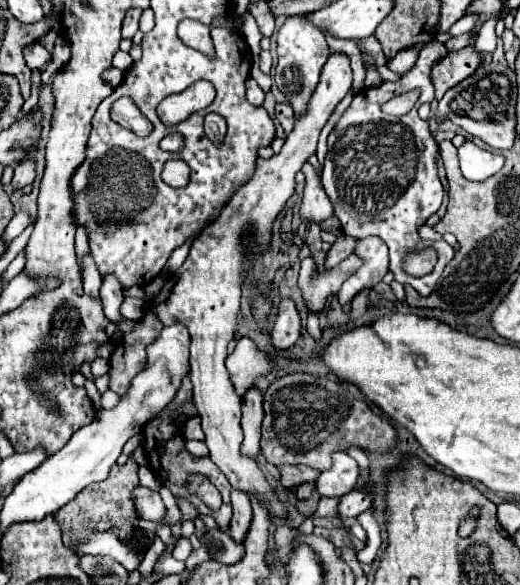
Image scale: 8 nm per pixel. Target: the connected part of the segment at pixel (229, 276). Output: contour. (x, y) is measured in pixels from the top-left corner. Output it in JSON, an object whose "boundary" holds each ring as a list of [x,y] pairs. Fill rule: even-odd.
{"boundary":[[[330,52],[330,58],[328,62],[324,64],[322,68],[322,74],[320,74],[320,82],[310,98],[310,104],[308,104],[308,112],[306,116],[302,116],[296,124],[294,124],[294,130],[288,134],[282,150],[278,154],[274,154],[272,158],[264,160],[264,158],[258,158],[258,164],[256,164],[256,172],[254,176],[250,178],[250,182],[246,186],[242,186],[234,198],[226,204],[226,208],[222,210],[222,214],[212,222],[212,226],[204,228],[202,234],[192,242],[190,246],[190,254],[186,258],[186,262],[174,272],[170,274],[170,278],[164,282],[162,290],[150,300],[150,308],[154,314],[158,314],[158,320],[164,324],[164,326],[170,326],[174,322],[180,322],[188,328],[190,336],[192,336],[192,346],[190,346],[190,378],[192,378],[192,384],[194,384],[194,406],[198,410],[198,416],[202,418],[202,430],[206,434],[206,446],[210,450],[210,458],[212,462],[226,474],[226,478],[230,480],[230,484],[234,488],[240,488],[244,490],[248,496],[256,494],[260,496],[260,500],[266,504],[270,516],[286,516],[286,508],[276,500],[276,496],[272,494],[262,470],[258,468],[258,464],[244,456],[240,452],[240,444],[242,444],[242,426],[240,426],[240,418],[242,418],[242,396],[236,394],[236,390],[232,388],[232,380],[230,380],[230,374],[228,374],[228,368],[224,364],[228,352],[226,352],[226,346],[228,342],[234,338],[236,334],[236,324],[238,324],[238,318],[240,318],[240,288],[248,276],[248,272],[252,270],[254,266],[254,256],[256,252],[264,252],[270,248],[270,242],[272,242],[272,226],[274,226],[274,220],[278,218],[278,214],[284,210],[288,198],[294,194],[294,176],[296,172],[302,168],[302,164],[316,152],[316,144],[318,144],[318,134],[322,130],[322,126],[326,124],[328,116],[332,114],[332,110],[338,106],[338,102],[346,96],[346,92],[350,90],[352,86],[352,68],[350,68],[350,58],[348,54],[342,54],[342,52]],[[250,236],[252,240],[252,250],[254,250],[254,256],[248,256],[244,250],[246,250],[246,238]]]}

